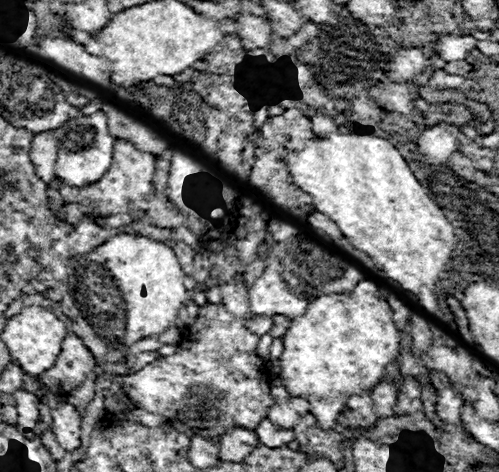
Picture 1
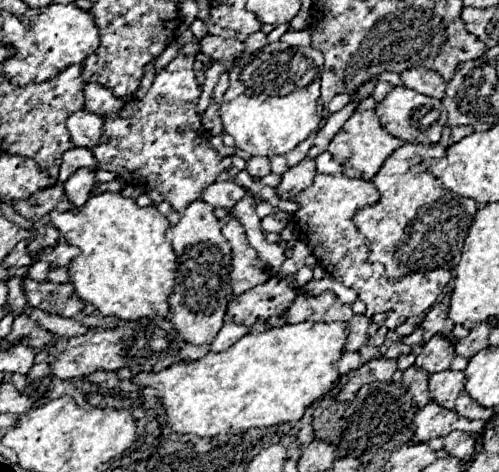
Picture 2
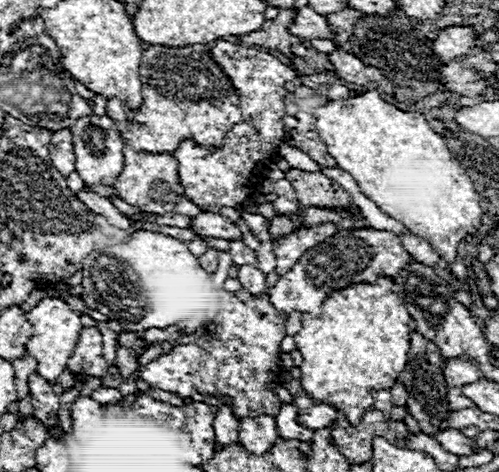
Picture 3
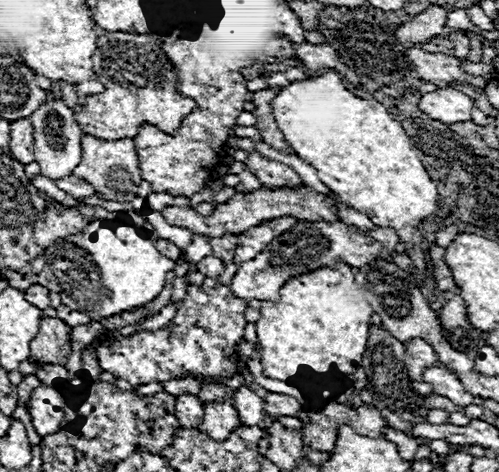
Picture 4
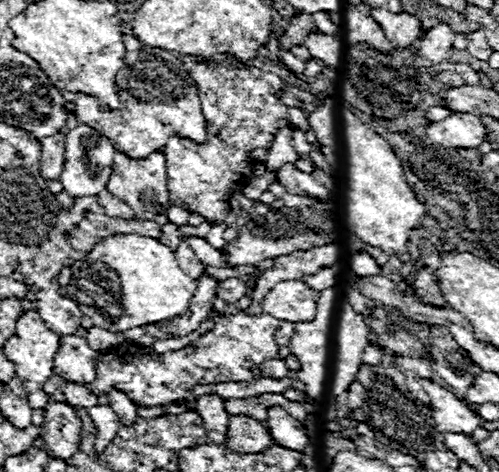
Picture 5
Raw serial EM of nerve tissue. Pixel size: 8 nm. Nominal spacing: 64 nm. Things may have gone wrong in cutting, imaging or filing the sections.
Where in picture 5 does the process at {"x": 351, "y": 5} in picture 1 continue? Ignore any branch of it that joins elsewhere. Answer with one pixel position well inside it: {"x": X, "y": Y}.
{"x": 401, "y": 29}

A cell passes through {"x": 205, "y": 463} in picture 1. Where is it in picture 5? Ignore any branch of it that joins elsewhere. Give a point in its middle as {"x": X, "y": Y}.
{"x": 210, "y": 407}

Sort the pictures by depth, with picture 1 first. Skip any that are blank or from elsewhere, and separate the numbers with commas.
1, 2, 3, 4, 5

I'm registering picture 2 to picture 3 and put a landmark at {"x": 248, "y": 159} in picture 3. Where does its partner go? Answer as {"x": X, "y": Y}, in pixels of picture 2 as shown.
{"x": 336, "y": 246}

